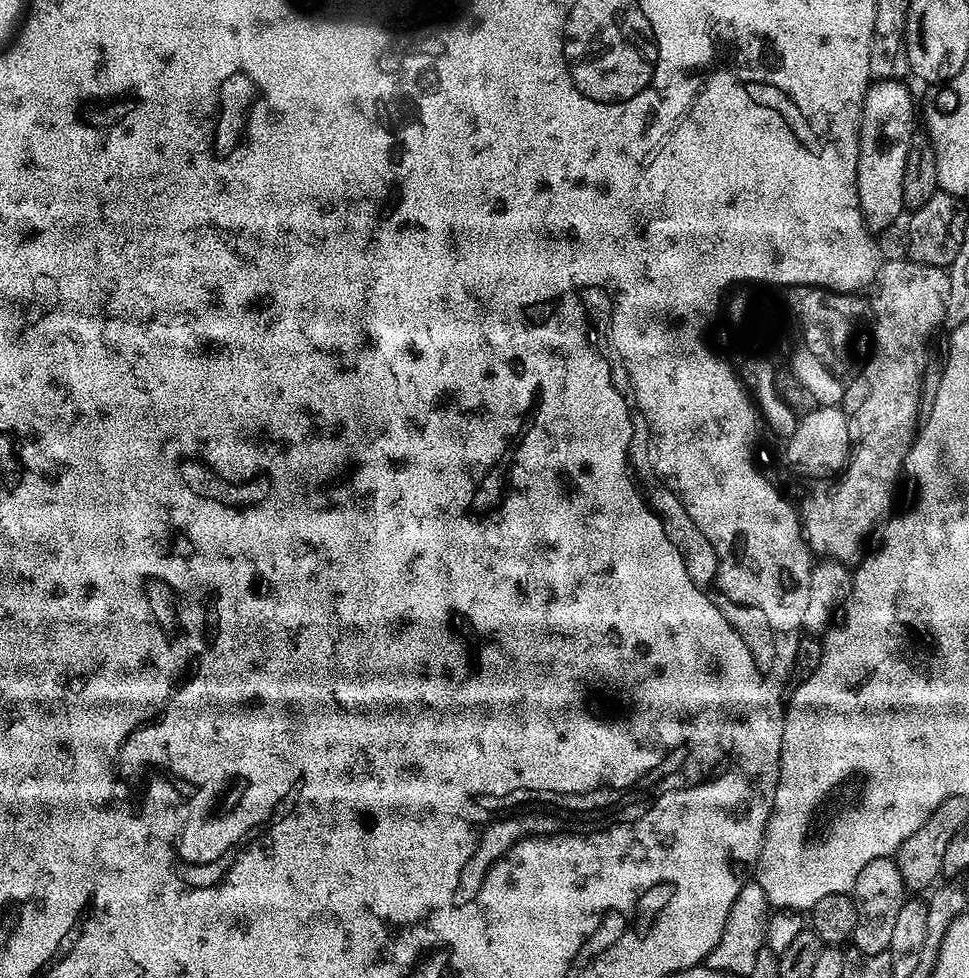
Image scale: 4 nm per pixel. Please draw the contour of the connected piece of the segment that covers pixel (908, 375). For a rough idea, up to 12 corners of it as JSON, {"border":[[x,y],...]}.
{"border":[[885,259],[870,285],[872,396],[836,493],[802,512],[845,566],[893,515],[922,416],[947,271]]}

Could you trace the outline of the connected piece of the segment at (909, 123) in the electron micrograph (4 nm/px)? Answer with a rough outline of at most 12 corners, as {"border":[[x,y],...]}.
{"border":[[900,80],[869,83],[856,193],[868,231],[905,211],[918,104]]}

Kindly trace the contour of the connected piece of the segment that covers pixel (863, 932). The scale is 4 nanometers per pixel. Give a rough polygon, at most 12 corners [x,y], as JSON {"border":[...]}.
{"border":[[892,856],[858,870],[851,943],[888,951],[906,899]]}

